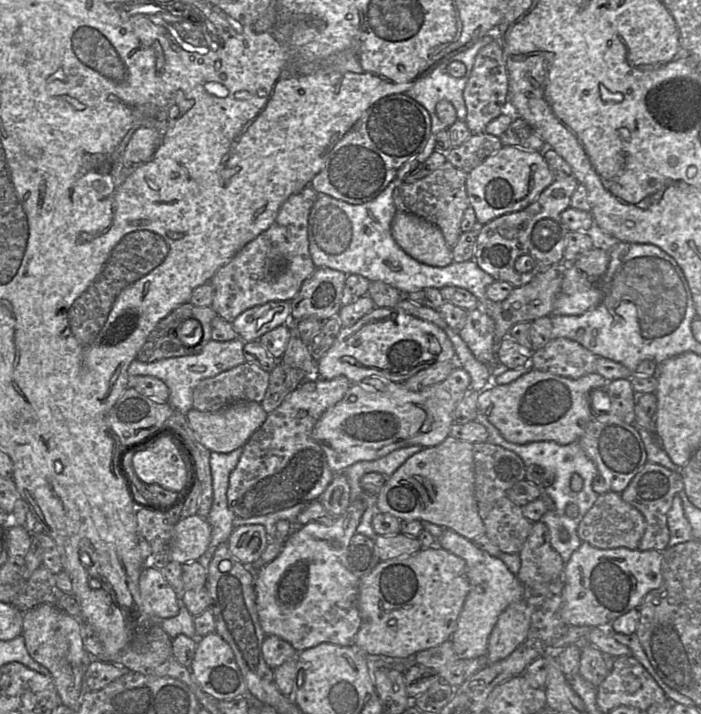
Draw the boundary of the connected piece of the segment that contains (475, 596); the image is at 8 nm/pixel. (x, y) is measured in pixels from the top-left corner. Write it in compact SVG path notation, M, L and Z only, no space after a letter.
M444 529L436 544L465 561L471 586L456 629L450 638L454 651L461 659L485 656L488 641L498 617L511 603L526 599L527 589L501 559L479 549L474 542L453 530Z

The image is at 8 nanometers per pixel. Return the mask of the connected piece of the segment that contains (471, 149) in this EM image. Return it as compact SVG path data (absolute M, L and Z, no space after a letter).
M482 132L471 134L460 146L449 148L445 155L448 162L468 174L502 146L498 136Z

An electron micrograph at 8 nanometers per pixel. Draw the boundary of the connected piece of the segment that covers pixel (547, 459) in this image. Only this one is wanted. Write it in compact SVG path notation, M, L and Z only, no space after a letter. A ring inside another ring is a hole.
M479 414L476 421L480 422L488 431L488 443L501 446L505 449L516 453L527 466L535 464L542 467L544 470L550 470L555 474L555 480L551 486L546 487L543 491L554 502L554 509L549 509L542 517L541 521L547 526L550 532L550 542L555 551L557 551L564 564L570 560L574 551L576 551L582 544L582 540L578 536L577 528L586 515L592 508L599 494L592 488L594 478L599 474L594 462L587 457L583 451L580 442L574 441L567 445L559 445L553 441L538 441L527 444L514 444L507 441L499 432L499 430L492 425L487 418ZM574 474L578 474L583 479L583 488L579 492L574 492L571 489L570 482ZM569 504L575 504L579 507L579 514L575 518L570 518L566 515L566 507ZM567 530L570 534L570 539L567 542L560 540L560 531Z

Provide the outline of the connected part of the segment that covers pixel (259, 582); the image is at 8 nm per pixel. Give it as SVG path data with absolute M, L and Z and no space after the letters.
M370 494L351 502L347 510L331 525L310 522L297 526L288 536L280 554L270 563L255 571L256 607L260 626L266 635L276 635L300 652L320 643L355 646L355 635L360 627L358 609L360 579L347 568L348 547L371 501Z

